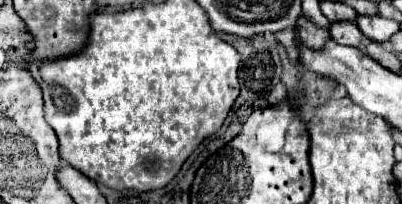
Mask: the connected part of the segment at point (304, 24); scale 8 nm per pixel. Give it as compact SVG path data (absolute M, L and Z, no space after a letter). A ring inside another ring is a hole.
M303 16L299 18L299 22L297 22L295 28L301 32L301 40L305 42L305 46L311 46L311 48L321 46L321 44L327 40L327 36L329 36L327 30L323 30L323 28L319 28L319 26L311 26L311 24L307 22L307 18L303 18Z

